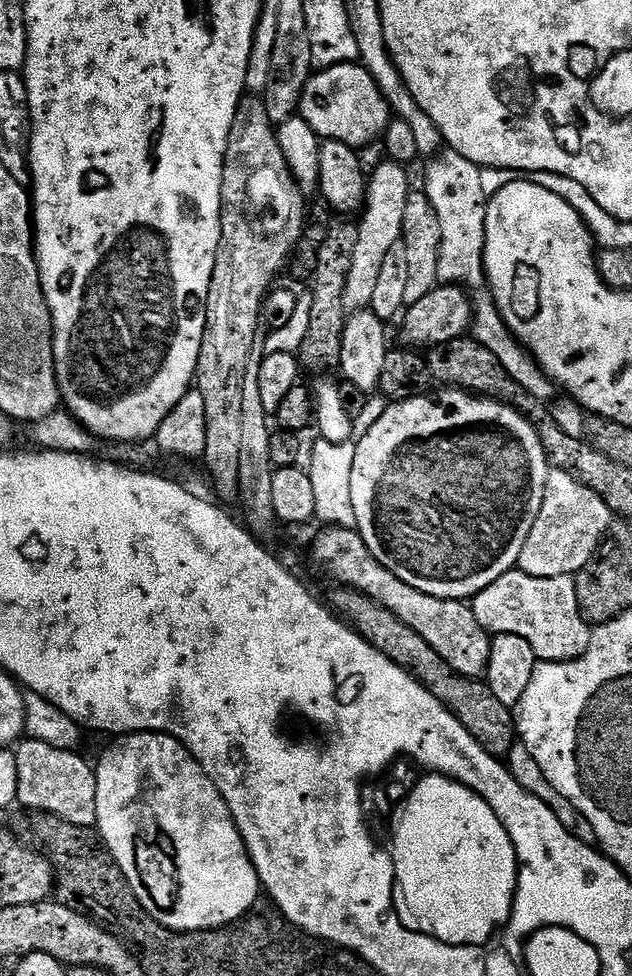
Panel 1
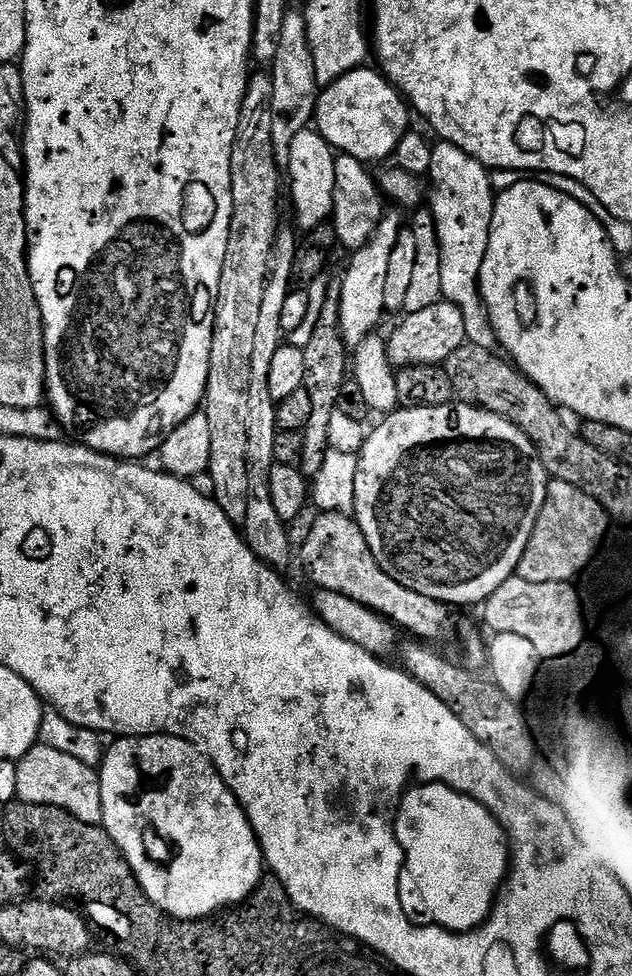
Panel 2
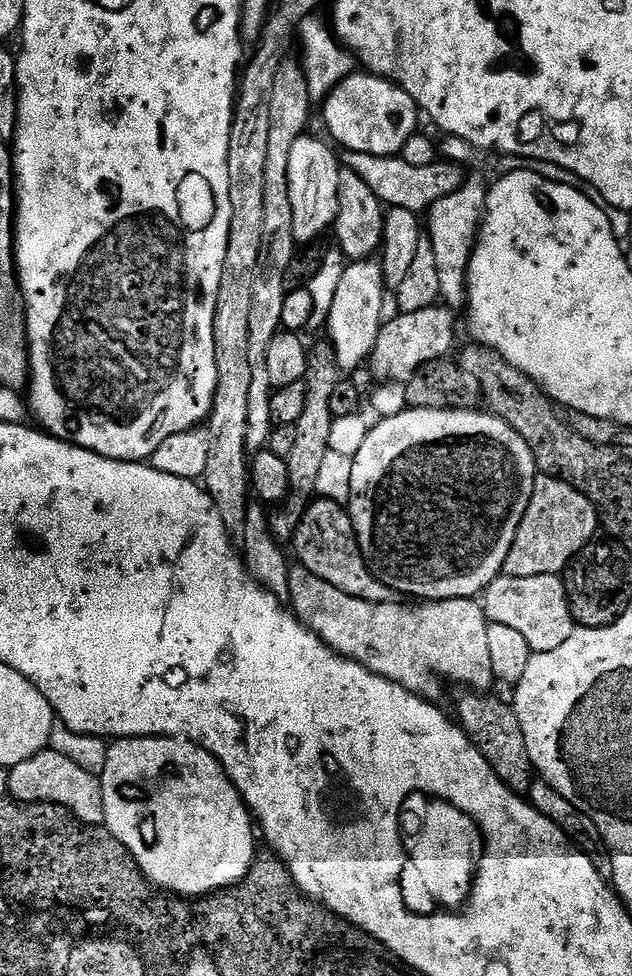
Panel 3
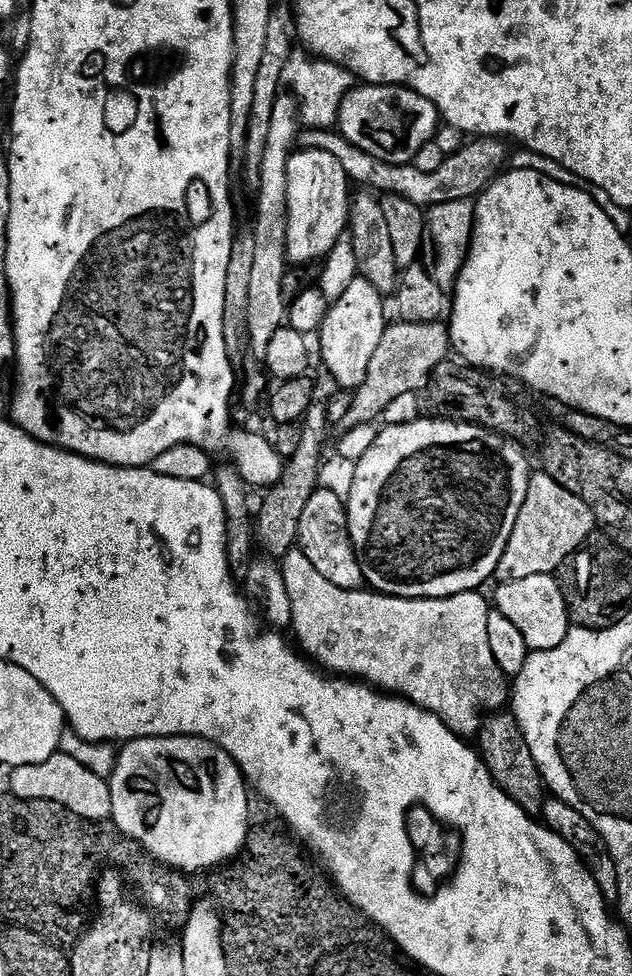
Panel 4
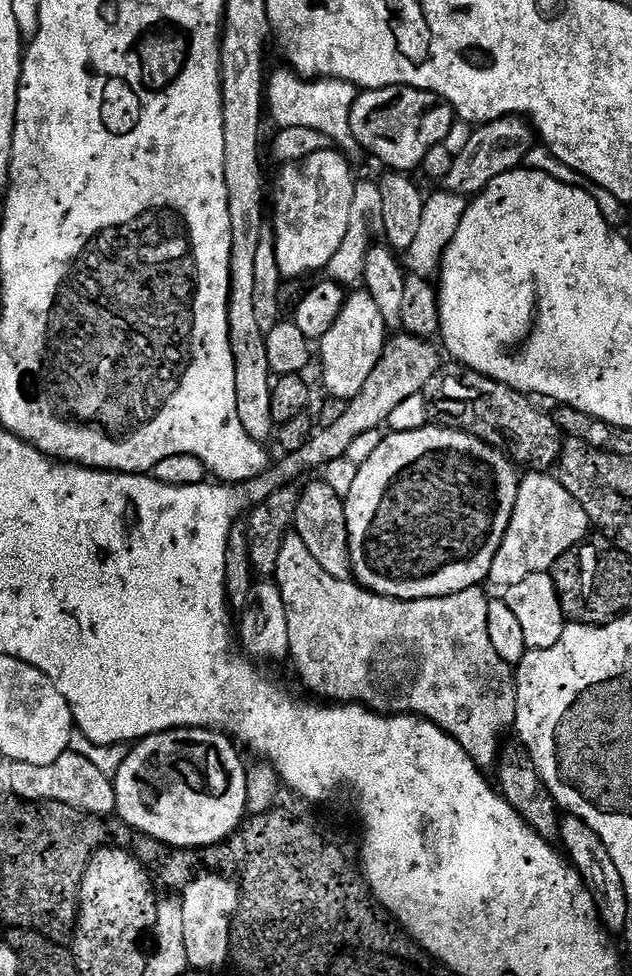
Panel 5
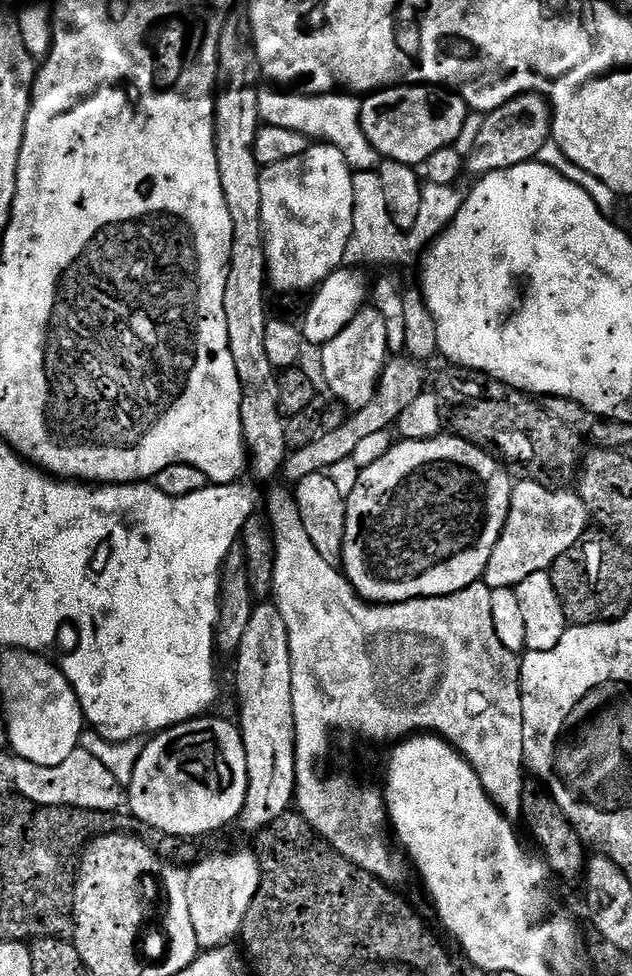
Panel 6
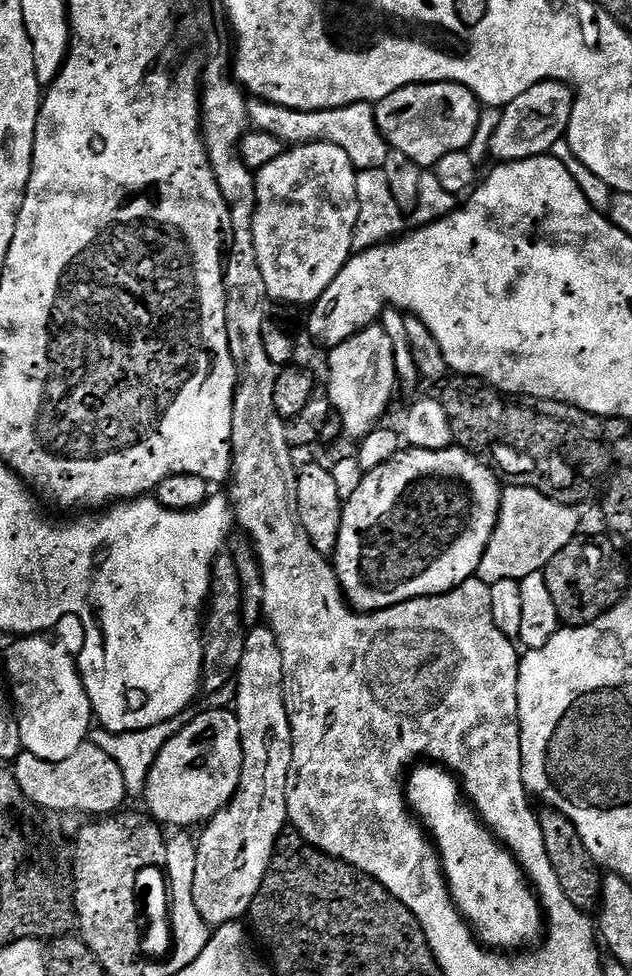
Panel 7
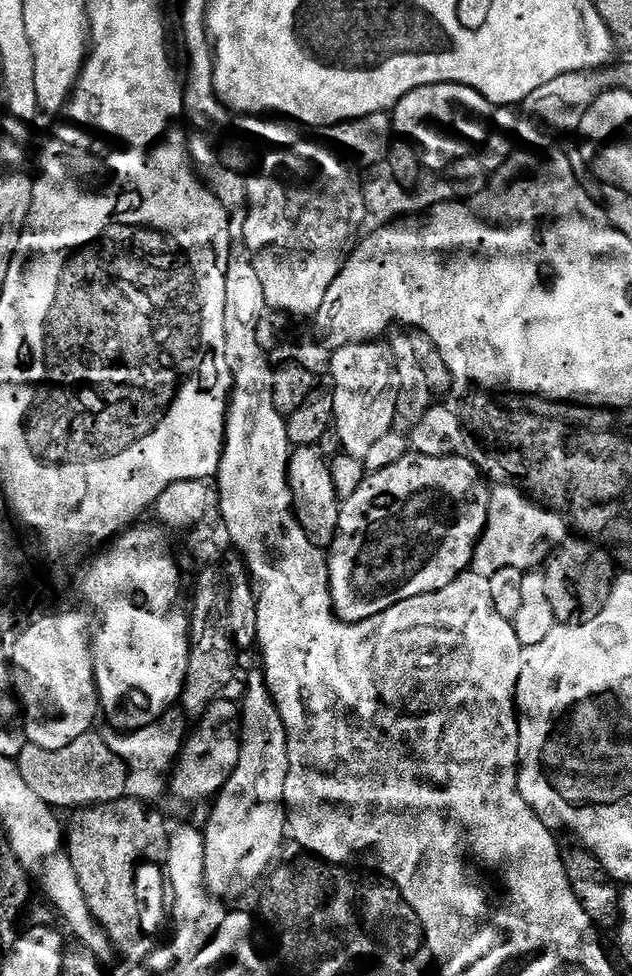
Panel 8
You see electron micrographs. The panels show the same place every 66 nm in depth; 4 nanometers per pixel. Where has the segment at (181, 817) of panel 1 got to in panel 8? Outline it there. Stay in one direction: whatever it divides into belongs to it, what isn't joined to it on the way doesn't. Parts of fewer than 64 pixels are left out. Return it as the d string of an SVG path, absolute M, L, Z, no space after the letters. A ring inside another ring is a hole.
M229 698L216 700L206 710L204 716L195 721L190 735L185 739L179 760L176 761L170 773L170 792L180 800L208 800L211 801L226 786L230 774L234 774L234 766L238 766L240 753L240 714L241 709Z

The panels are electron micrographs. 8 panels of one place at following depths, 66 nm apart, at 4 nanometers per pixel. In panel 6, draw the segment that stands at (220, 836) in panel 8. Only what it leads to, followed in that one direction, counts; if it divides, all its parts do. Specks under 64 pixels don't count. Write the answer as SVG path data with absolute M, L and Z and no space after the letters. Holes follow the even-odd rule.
M260 602L253 607L234 663L236 663L236 692L240 695L238 727L246 750L248 771L246 802L240 811L238 824L246 831L252 832L251 834L259 834L266 825L274 822L274 818L278 818L293 807L296 795L296 727L290 678L290 640L286 634L286 624L282 622L282 614L278 614L275 603ZM252 850L216 852L198 859L187 871L186 899L199 947L223 948L239 937L246 910L250 910L250 902L254 902L254 894L258 894L260 857Z

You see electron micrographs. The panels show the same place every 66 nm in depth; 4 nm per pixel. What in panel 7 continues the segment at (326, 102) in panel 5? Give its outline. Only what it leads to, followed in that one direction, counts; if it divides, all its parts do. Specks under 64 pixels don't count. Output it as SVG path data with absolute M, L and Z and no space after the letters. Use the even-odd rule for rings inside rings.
M252 102L248 106L248 119L257 132L272 134L285 145L333 144L338 150L346 150L350 162L361 172L371 168L383 168L389 154L389 146L376 131L376 109L370 104L351 104L334 110L299 112L281 104Z

